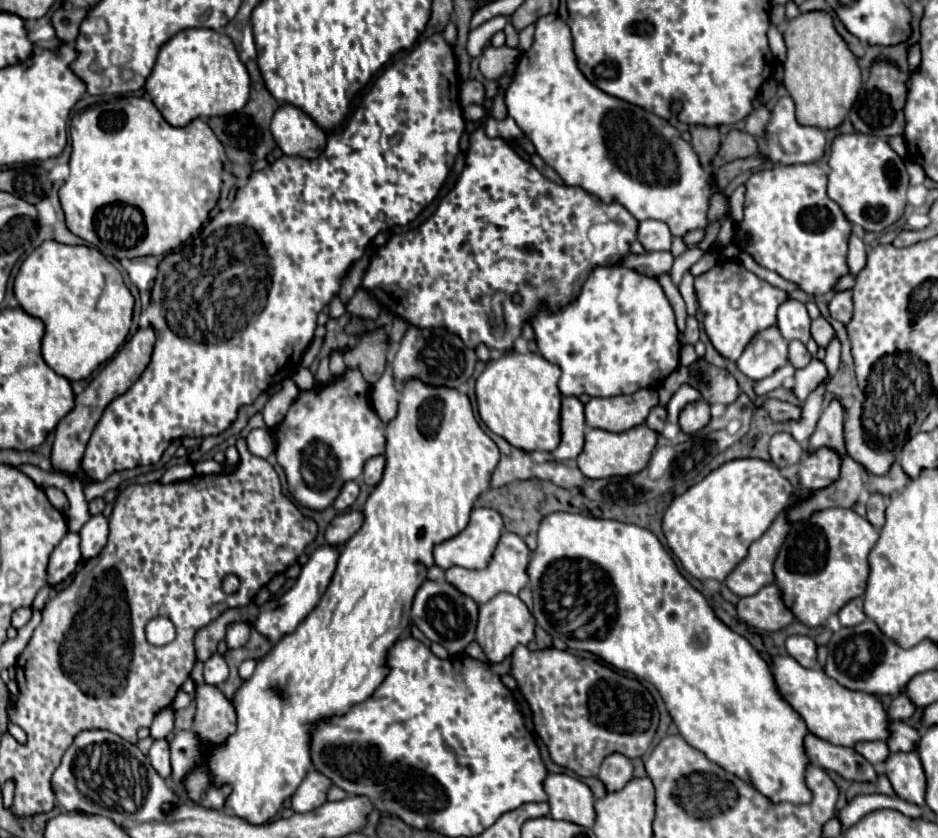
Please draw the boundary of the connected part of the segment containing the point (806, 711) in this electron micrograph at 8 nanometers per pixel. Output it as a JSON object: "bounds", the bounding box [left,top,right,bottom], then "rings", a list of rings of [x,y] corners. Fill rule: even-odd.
{"bounds":[772,655,890,747],"rings":[[[790,655],[774,657],[772,673],[780,695],[804,717],[808,731],[816,737],[844,747],[854,747],[858,741],[890,739],[890,717],[876,695],[868,695],[866,691],[848,691],[834,679],[828,679],[822,669],[806,669]]]}

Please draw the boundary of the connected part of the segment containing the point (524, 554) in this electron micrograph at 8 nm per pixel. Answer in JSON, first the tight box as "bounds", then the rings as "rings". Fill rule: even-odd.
{"bounds":[446,533,530,605],"rings":[[[502,533],[500,541],[498,541],[498,547],[494,551],[494,557],[488,563],[488,567],[484,567],[480,571],[450,567],[446,571],[446,581],[452,583],[454,587],[458,587],[464,595],[472,597],[478,605],[482,605],[482,603],[490,601],[494,595],[502,593],[502,591],[518,595],[518,591],[528,583],[528,559],[530,559],[530,549],[524,543],[524,539],[514,535],[514,533]]]}

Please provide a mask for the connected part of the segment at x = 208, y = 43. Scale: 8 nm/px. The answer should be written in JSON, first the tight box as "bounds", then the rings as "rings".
{"bounds":[146,29,250,127],"rings":[[[184,29],[160,49],[146,91],[170,125],[186,127],[198,117],[224,117],[240,111],[250,95],[250,77],[228,35],[212,29]]]}

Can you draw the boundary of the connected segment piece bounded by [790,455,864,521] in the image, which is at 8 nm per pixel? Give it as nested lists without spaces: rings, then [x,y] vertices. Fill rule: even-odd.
[[[844,455],[840,479],[830,487],[816,491],[808,501],[794,507],[790,511],[792,519],[794,521],[810,519],[810,515],[814,515],[816,511],[824,511],[832,507],[854,507],[862,491],[862,475],[864,475],[864,469]]]

